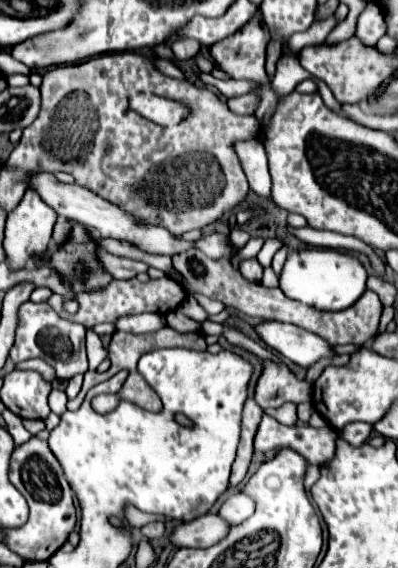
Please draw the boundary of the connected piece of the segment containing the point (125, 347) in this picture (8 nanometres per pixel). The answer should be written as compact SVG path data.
M164 327L164 329L160 329L156 333L148 333L148 335L116 331L108 345L108 357L110 357L112 365L102 375L92 373L92 387L98 385L100 381L110 379L112 375L116 375L122 369L134 371L138 359L144 353L162 349L162 347L186 347L186 349L194 349L194 351L206 351L206 341L202 335L186 335L186 333L178 333L170 327Z

